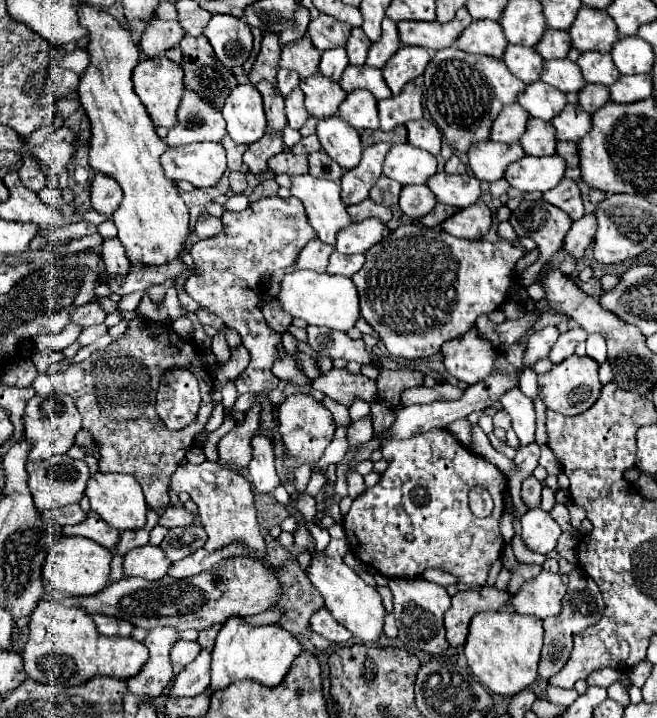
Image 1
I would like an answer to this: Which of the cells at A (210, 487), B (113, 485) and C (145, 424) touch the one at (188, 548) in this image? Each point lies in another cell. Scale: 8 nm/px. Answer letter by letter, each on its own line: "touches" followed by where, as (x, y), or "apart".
A: touches (205, 532)
B: apart
C: apart

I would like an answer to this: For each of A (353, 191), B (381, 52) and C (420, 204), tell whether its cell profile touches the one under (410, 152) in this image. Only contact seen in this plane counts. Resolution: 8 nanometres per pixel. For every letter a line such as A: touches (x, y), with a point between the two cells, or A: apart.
A: touches (384, 159)
B: apart
C: touches (414, 183)

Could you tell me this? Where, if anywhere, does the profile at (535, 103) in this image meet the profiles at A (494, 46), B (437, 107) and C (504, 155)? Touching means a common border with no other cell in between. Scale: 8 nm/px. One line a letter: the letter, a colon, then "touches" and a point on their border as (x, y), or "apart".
A: apart
B: touches (520, 92)
C: apart

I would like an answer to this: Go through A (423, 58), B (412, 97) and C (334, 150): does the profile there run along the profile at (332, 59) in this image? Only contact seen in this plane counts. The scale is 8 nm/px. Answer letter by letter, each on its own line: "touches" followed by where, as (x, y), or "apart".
A: apart
B: apart
C: apart

